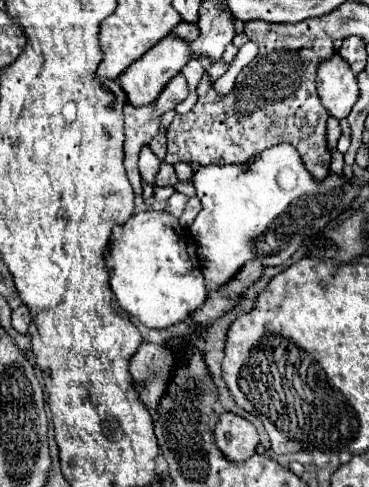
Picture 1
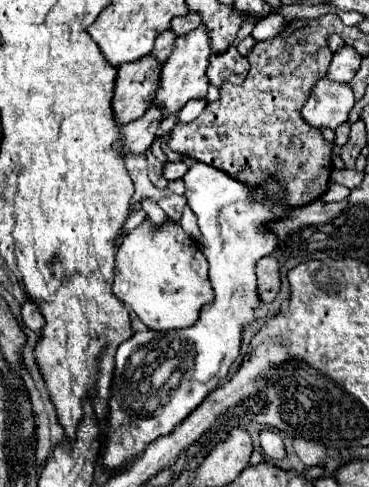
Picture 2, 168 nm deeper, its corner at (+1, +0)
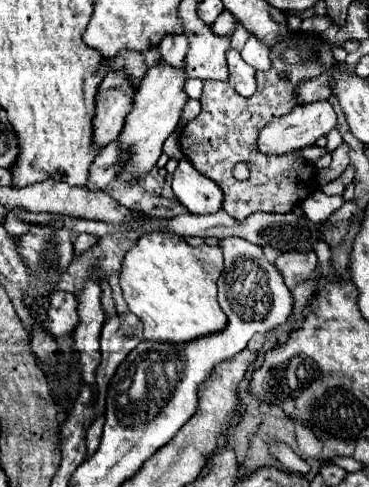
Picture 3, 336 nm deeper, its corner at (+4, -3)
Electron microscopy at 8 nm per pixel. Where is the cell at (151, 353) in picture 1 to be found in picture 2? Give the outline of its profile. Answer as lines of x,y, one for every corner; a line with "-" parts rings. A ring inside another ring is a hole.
195,162
183,176
185,182
185,198
189,202
189,208
199,218
201,238
199,248
209,256
209,278
215,290
215,302
203,308
197,324
183,330
167,330
167,332
135,332
129,340
125,340
117,348
115,356
115,372
113,372
113,384
111,384
111,400
107,410
107,434
103,440
103,454
101,462
109,470
117,470
125,464
129,464
133,458
137,458
145,448
159,436
165,436
175,430
205,398
211,390
217,388
219,380
227,376
231,364
241,352
241,338
243,338
243,326
257,320
257,308
261,306
261,298
257,294
257,276
255,276
255,264
259,258
269,256
277,248
275,236
265,232
265,224
275,220
275,216
283,216
283,212
289,212
291,208
281,202
281,186
275,182
275,178
269,178
263,188
247,188
245,184
239,184
235,178
227,176
225,172
219,172
213,166
-
265,196
273,198
271,202
261,202
-
163,368
165,382
161,390
151,390
151,380
155,372

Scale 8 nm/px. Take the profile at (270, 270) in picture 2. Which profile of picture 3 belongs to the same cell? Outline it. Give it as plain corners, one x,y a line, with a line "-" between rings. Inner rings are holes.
288,251
288,253
282,253
274,261
274,267
284,277
284,283
290,289
294,289
298,283
302,283
302,281
312,277
312,273
316,269
316,255
314,255
314,251
310,251
310,253

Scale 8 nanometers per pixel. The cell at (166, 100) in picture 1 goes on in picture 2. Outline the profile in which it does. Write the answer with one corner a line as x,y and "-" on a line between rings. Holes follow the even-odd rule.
149,108
143,118
121,126
121,138
123,138
123,154
145,154
151,142
155,140
159,128
159,112
155,108

